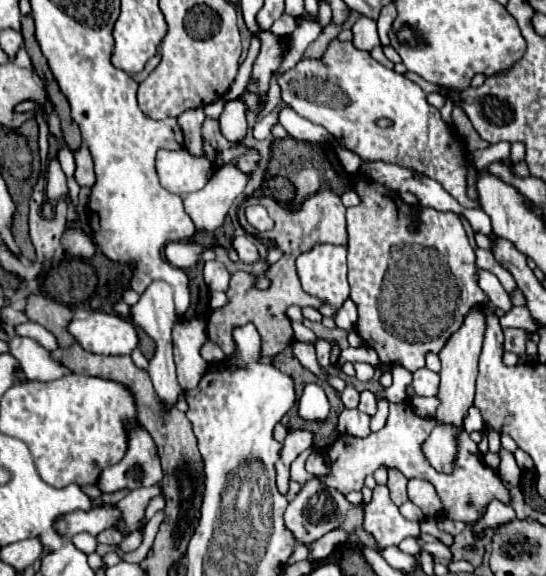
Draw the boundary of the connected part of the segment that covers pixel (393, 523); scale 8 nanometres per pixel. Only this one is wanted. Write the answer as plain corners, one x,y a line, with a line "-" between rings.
376,484
372,500
364,506
364,528
380,546
398,546
404,538
420,534
418,522
410,522
400,514
384,484

